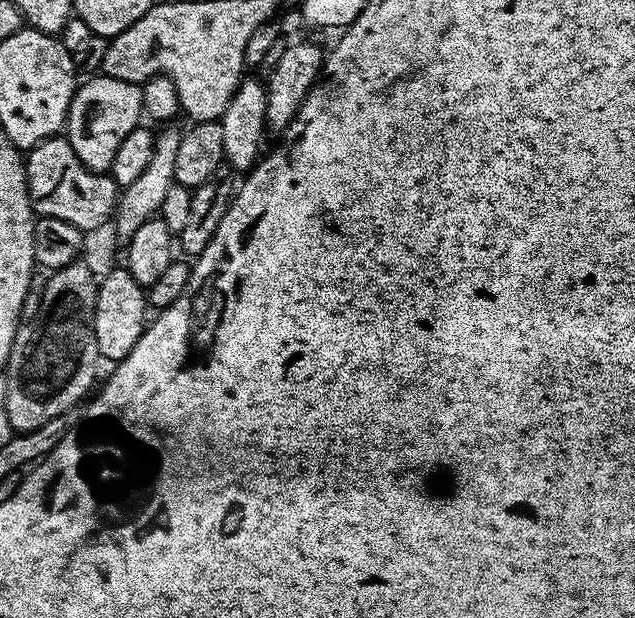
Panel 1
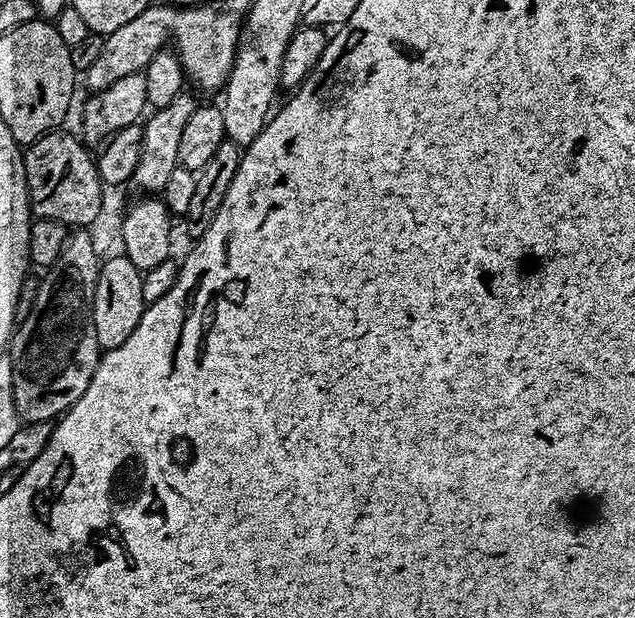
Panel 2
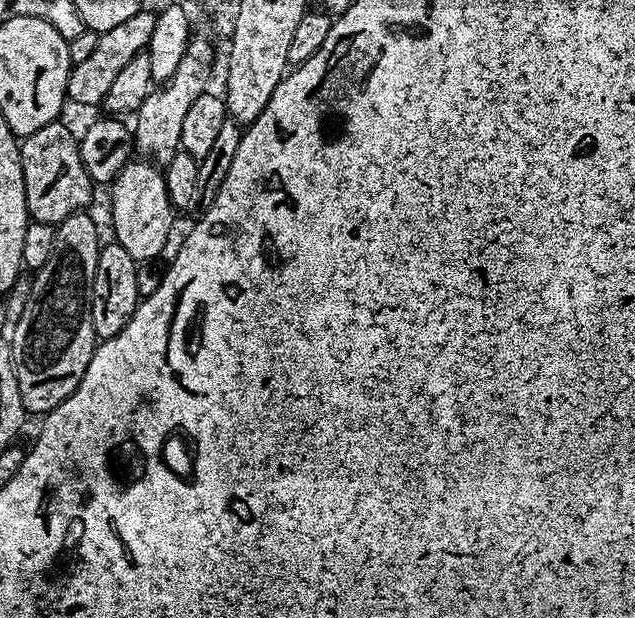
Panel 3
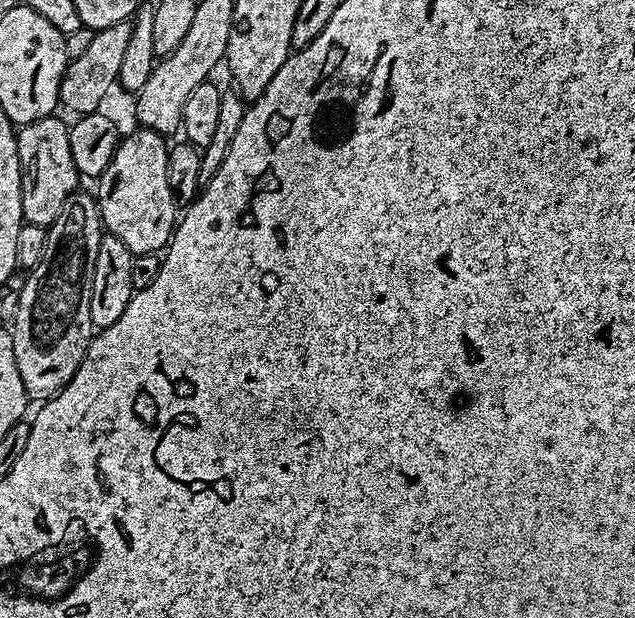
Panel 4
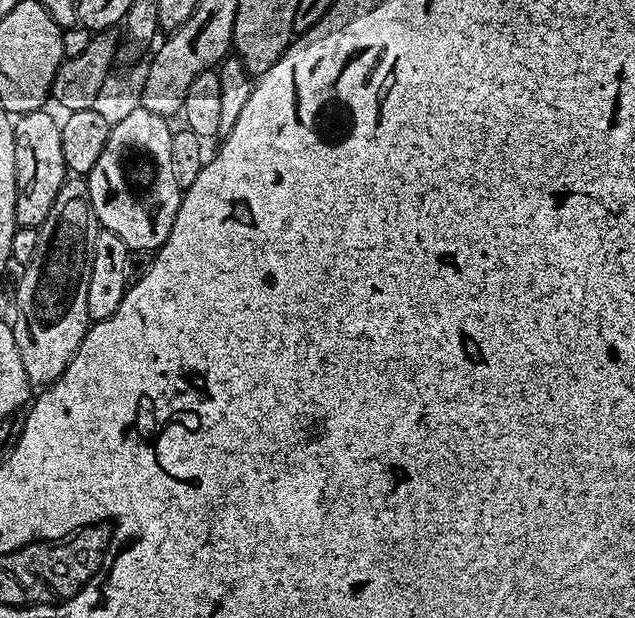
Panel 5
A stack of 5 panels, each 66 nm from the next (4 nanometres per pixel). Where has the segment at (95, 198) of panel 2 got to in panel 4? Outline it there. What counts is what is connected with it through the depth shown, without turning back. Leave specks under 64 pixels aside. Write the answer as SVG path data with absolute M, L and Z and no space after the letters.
M53 114L46 118L38 118L38 122L23 125L16 133L18 158L20 159L20 177L22 178L22 214L24 223L42 226L47 229L49 224L58 218L58 210L77 191L78 182L81 183L80 171L74 166L74 154L70 154L69 125L59 120L59 115Z

